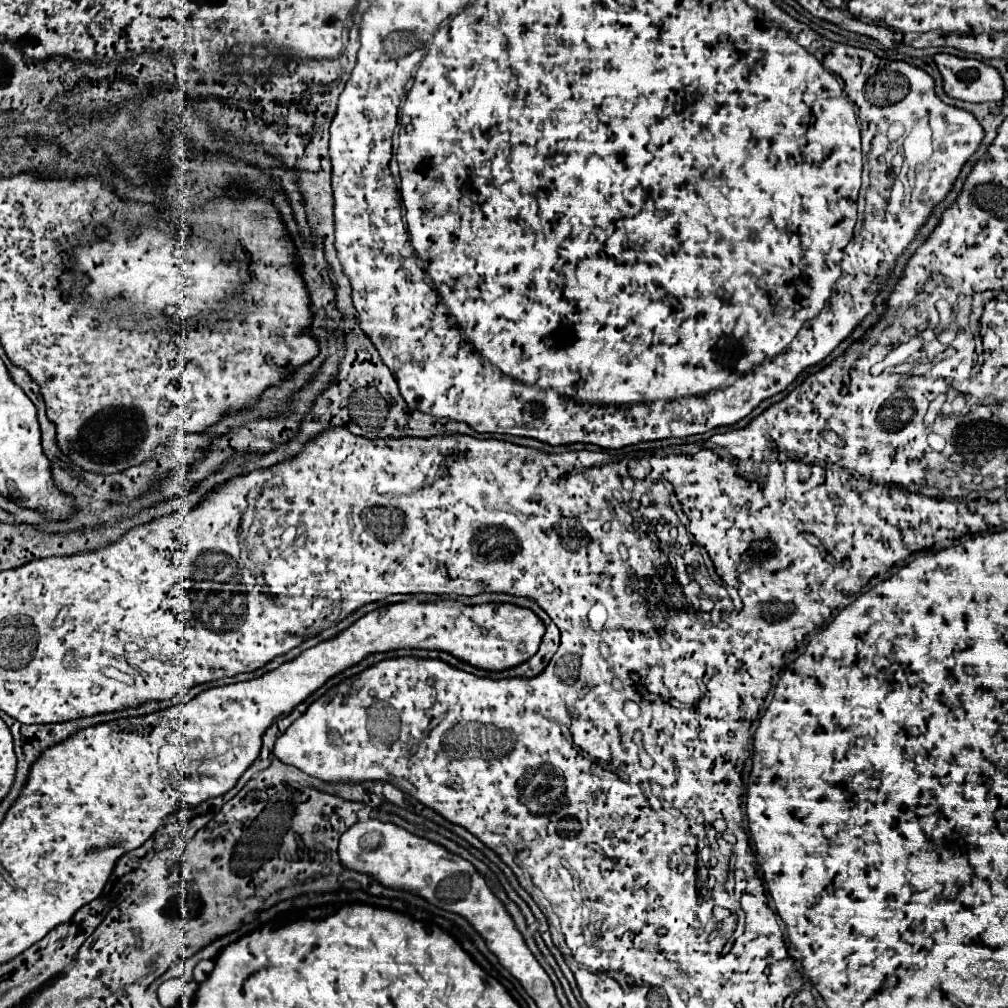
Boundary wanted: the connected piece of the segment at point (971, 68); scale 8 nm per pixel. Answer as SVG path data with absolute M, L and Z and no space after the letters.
M936 54L934 62L942 74L944 90L964 102L998 102L1006 96L1000 72L980 60Z

